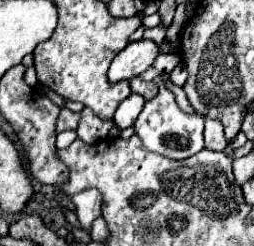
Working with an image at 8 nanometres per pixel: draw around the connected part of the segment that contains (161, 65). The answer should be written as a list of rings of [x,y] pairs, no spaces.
[[[161,53],[153,65],[140,74],[140,77],[145,81],[151,82],[154,78],[162,74],[162,72],[163,74],[170,74],[180,63],[181,59],[176,54]]]

